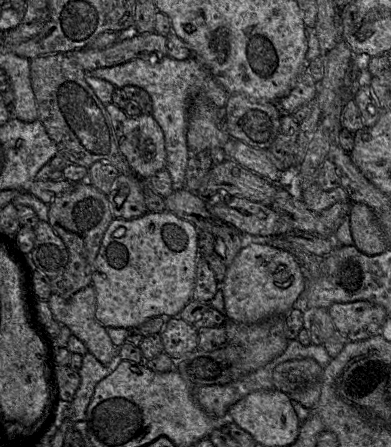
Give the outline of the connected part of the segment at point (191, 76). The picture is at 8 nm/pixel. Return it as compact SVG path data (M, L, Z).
M192 55L185 60L176 60L169 56L158 59L132 59L112 67L94 69L89 72L92 76L106 80L115 88L121 89L126 85L144 89L152 100L151 115L163 131L166 149L166 170L172 179L173 190L185 188L185 176L190 151L187 146L188 112L193 98L205 98L219 109L224 109L228 92L216 82L203 64Z

